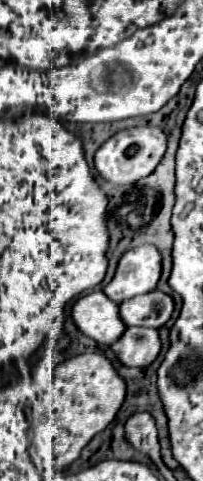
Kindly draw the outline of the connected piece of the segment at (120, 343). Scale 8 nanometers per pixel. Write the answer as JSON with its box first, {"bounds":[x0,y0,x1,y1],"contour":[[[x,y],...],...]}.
{"bounds":[111,327,161,367],"contour":[[[127,327],[111,349],[125,367],[147,367],[159,355],[161,341],[157,329]]]}

